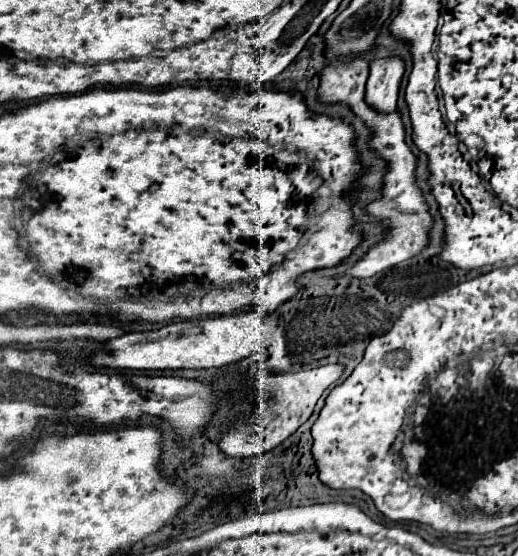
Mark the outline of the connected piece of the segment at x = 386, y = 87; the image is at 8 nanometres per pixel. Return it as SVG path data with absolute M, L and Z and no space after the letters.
M384 58L370 62L370 76L366 82L366 104L380 112L396 112L398 88L404 74L404 62L400 58Z

